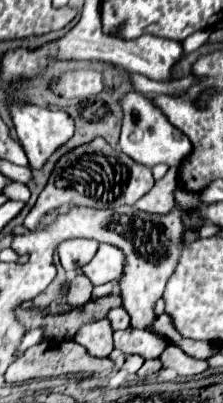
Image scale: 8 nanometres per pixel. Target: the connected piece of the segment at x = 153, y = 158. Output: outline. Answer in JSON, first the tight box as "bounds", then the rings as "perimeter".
{"bounds":[118,91,192,167],"perimeter":[[[130,91],[120,99],[120,107],[124,111],[124,121],[122,121],[122,137],[118,145],[120,149],[124,149],[124,153],[130,153],[134,161],[140,161],[148,167],[163,162],[169,166],[178,166],[192,153],[192,143],[188,141],[188,137],[168,121],[162,109],[154,105],[152,97],[144,97],[144,93]]]}

